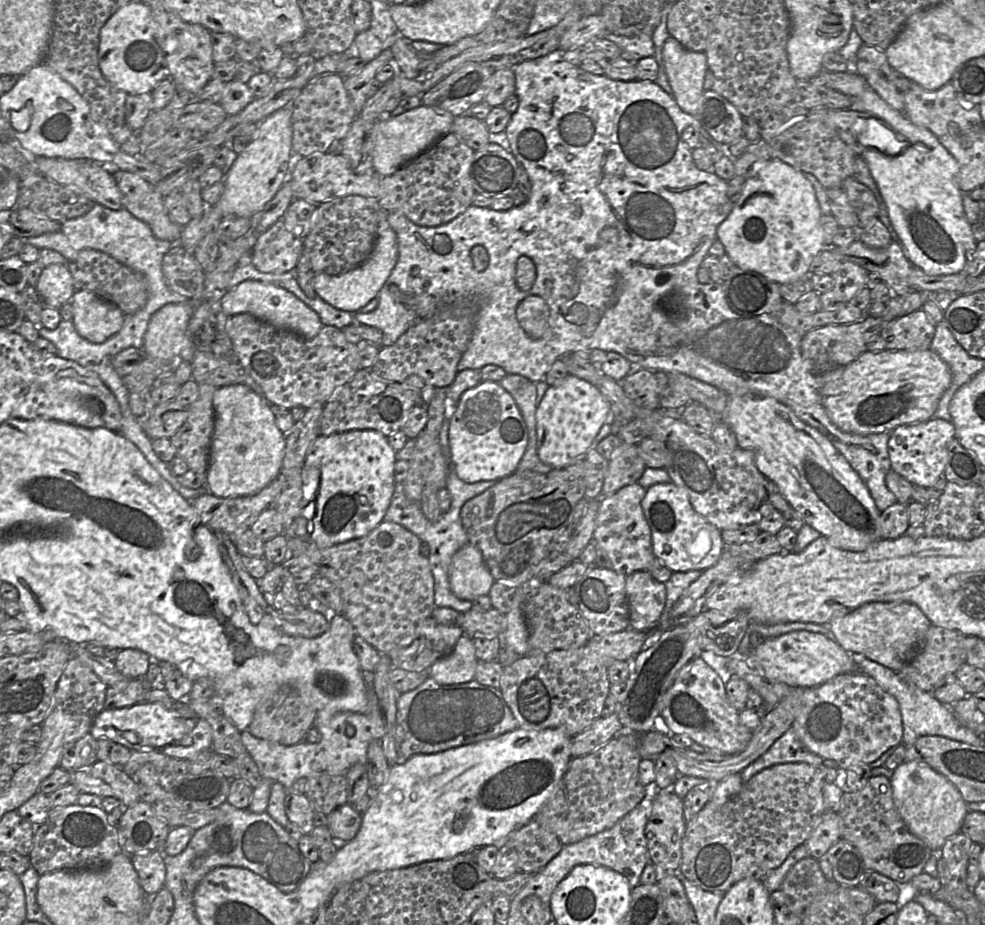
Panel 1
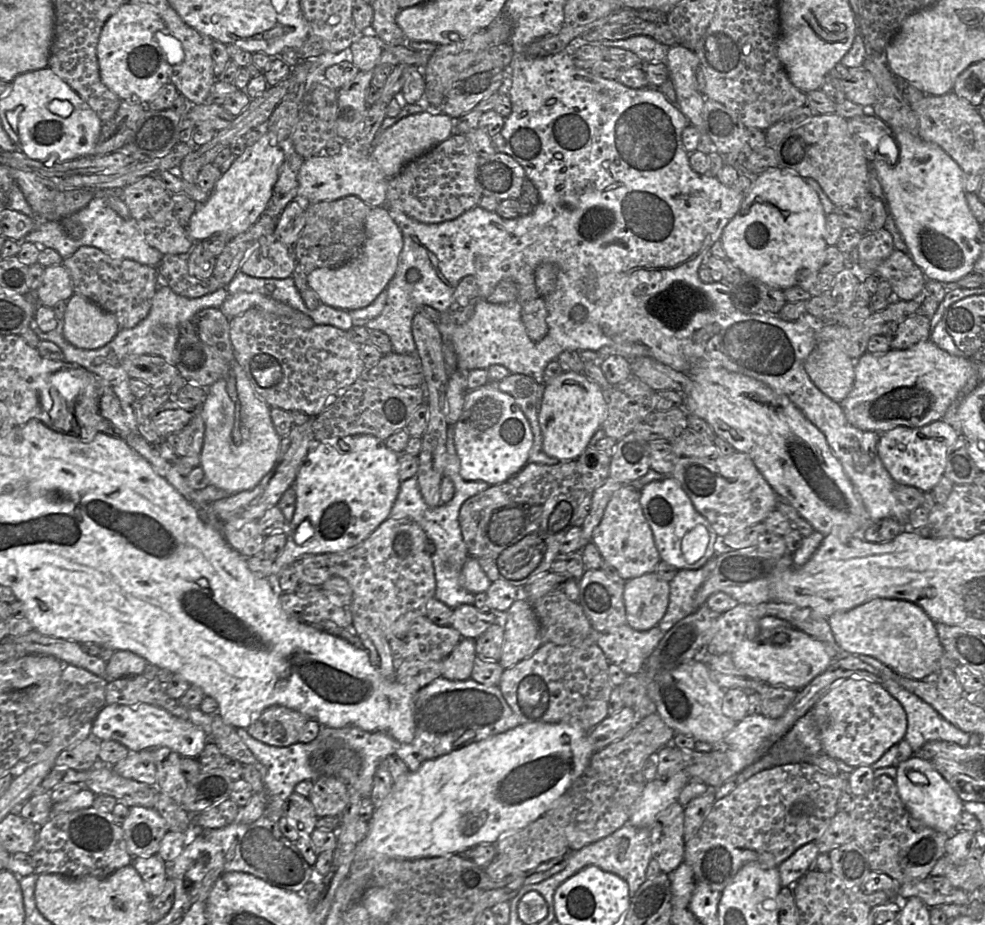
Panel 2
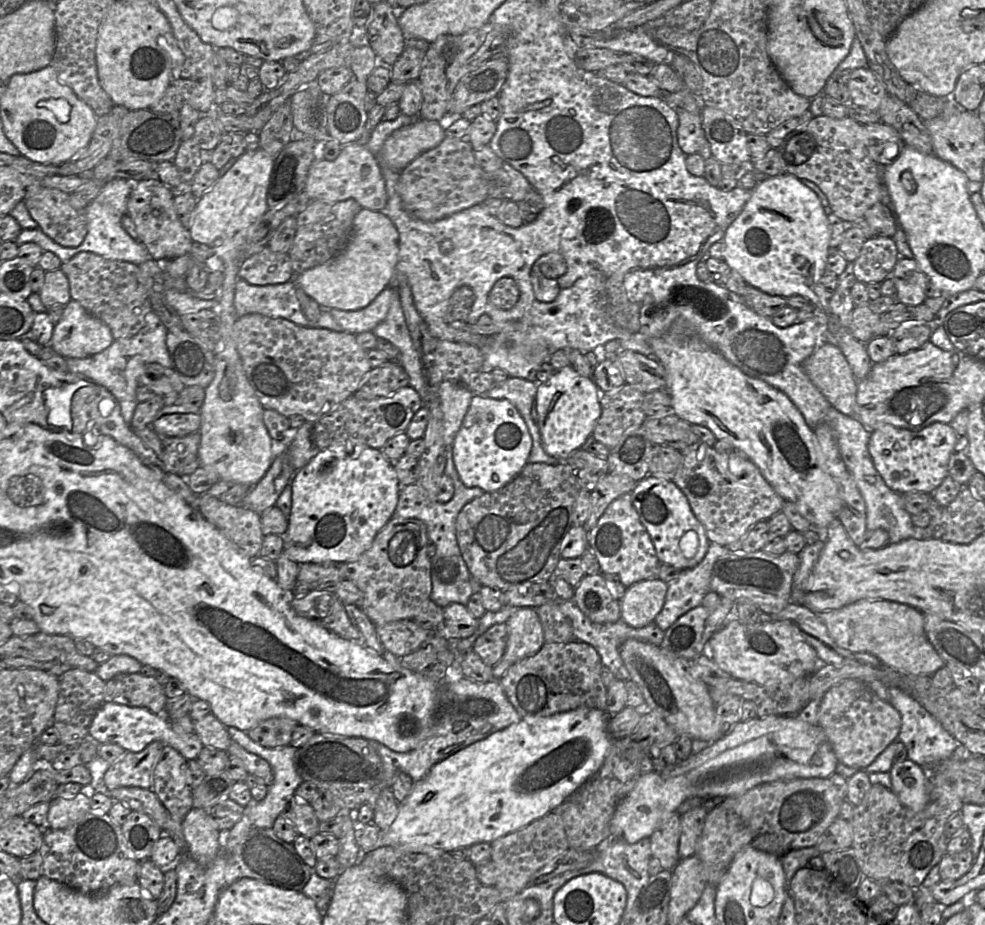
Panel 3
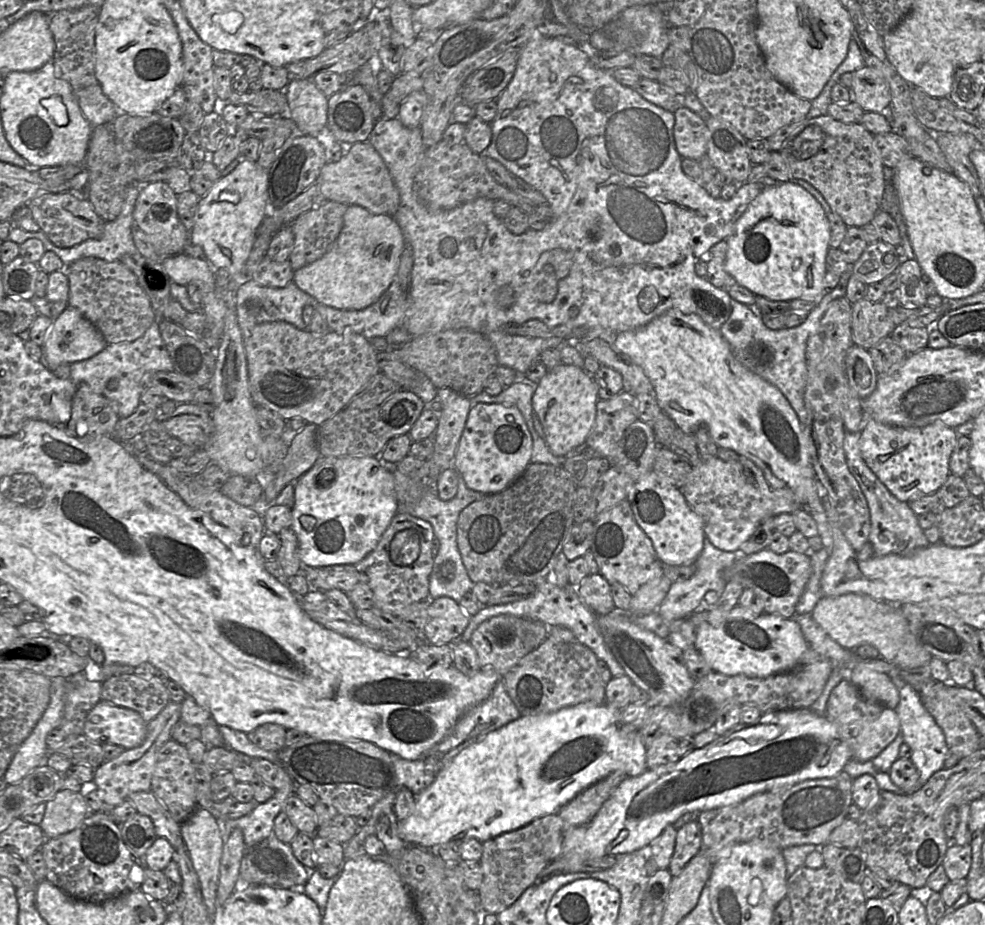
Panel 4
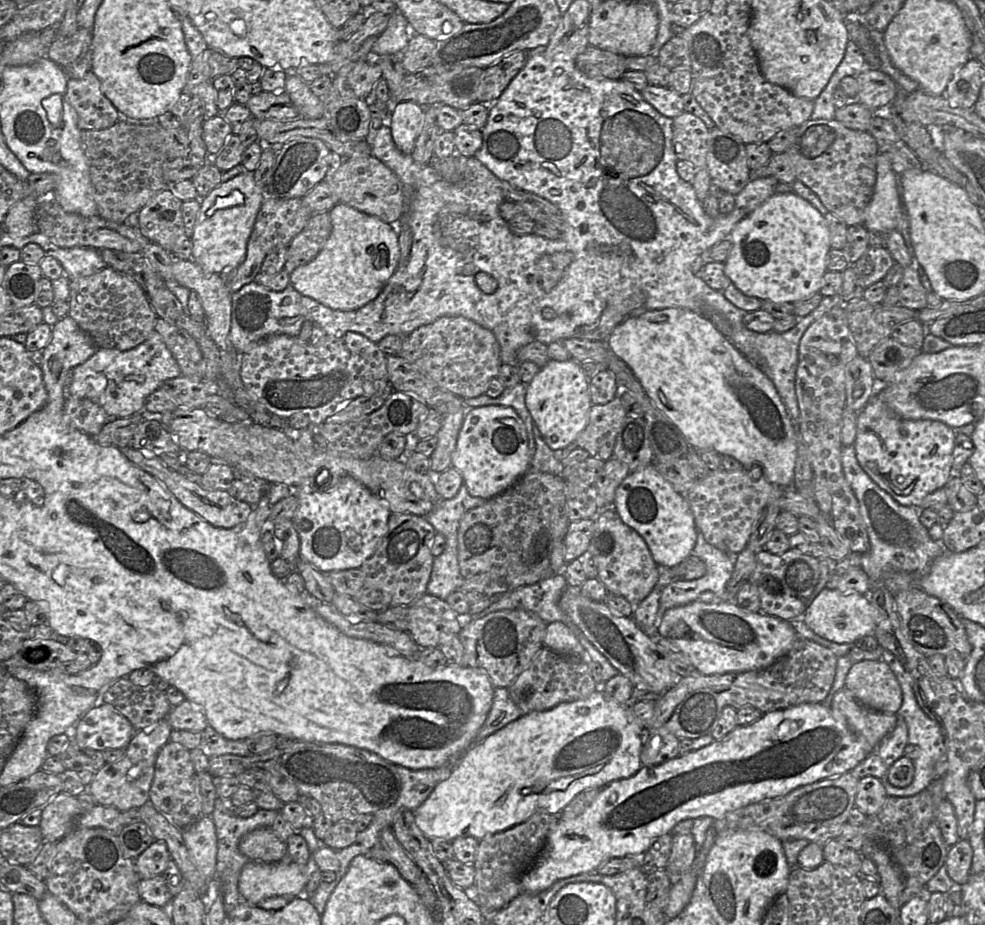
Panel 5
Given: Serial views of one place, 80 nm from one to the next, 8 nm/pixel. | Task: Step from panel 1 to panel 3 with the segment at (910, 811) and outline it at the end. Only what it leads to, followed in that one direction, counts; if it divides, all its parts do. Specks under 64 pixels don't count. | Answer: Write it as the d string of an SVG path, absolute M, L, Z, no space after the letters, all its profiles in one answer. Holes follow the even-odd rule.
M908 758L894 761L889 772L900 800L914 811L923 810L930 801L930 774Z

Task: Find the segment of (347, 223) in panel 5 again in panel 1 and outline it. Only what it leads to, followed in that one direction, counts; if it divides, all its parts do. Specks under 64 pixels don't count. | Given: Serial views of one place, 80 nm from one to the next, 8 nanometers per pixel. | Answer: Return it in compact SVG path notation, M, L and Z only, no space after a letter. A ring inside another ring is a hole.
M384 218L379 222L377 240L369 258L361 266L341 275L315 274L313 277L314 290L320 298L333 307L356 312L379 294L397 260L397 237L387 218Z

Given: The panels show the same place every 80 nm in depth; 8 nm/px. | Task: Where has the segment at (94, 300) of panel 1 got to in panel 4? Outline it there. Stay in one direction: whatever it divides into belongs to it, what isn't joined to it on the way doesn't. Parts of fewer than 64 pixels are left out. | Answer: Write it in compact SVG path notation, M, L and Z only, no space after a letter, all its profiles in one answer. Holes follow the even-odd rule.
M67 306L41 346L43 362L54 371L62 364L90 359L107 345L102 333L78 309Z

